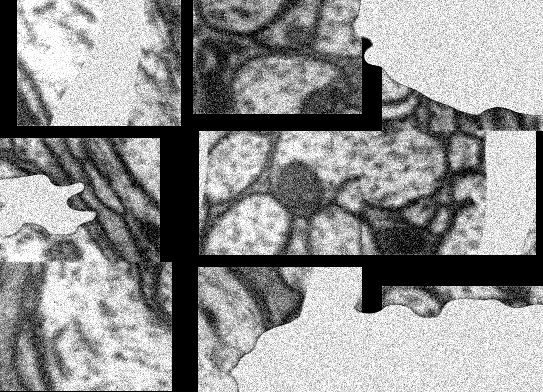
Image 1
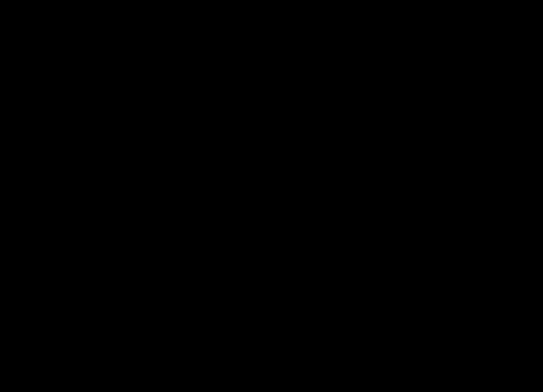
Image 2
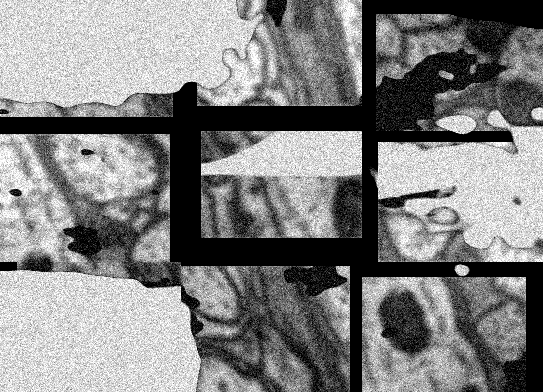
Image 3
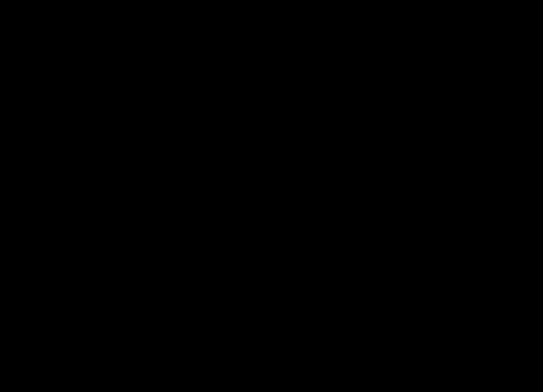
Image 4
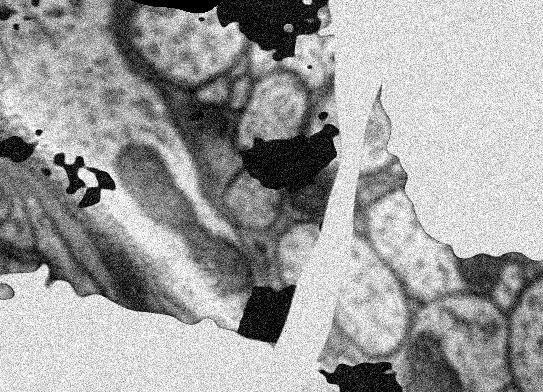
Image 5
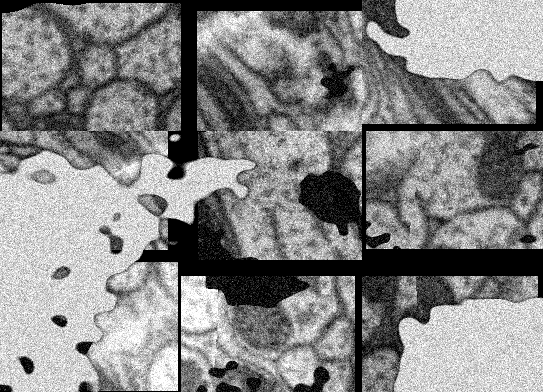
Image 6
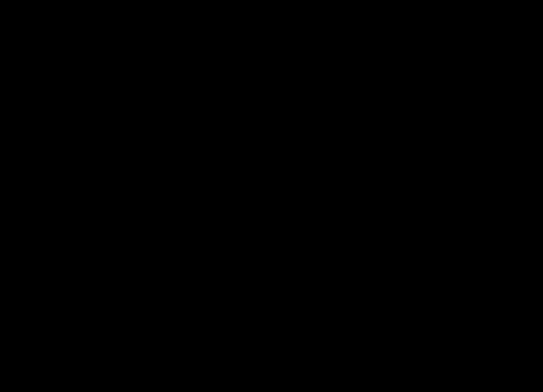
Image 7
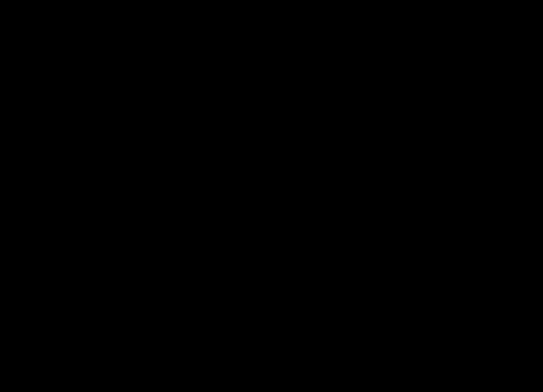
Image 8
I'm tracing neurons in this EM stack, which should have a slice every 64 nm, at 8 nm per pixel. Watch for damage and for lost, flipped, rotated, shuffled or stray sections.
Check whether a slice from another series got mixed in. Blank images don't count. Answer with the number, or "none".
none

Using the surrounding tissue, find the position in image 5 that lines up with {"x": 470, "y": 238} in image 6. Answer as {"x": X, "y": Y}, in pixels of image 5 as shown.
{"x": 452, "y": 323}

